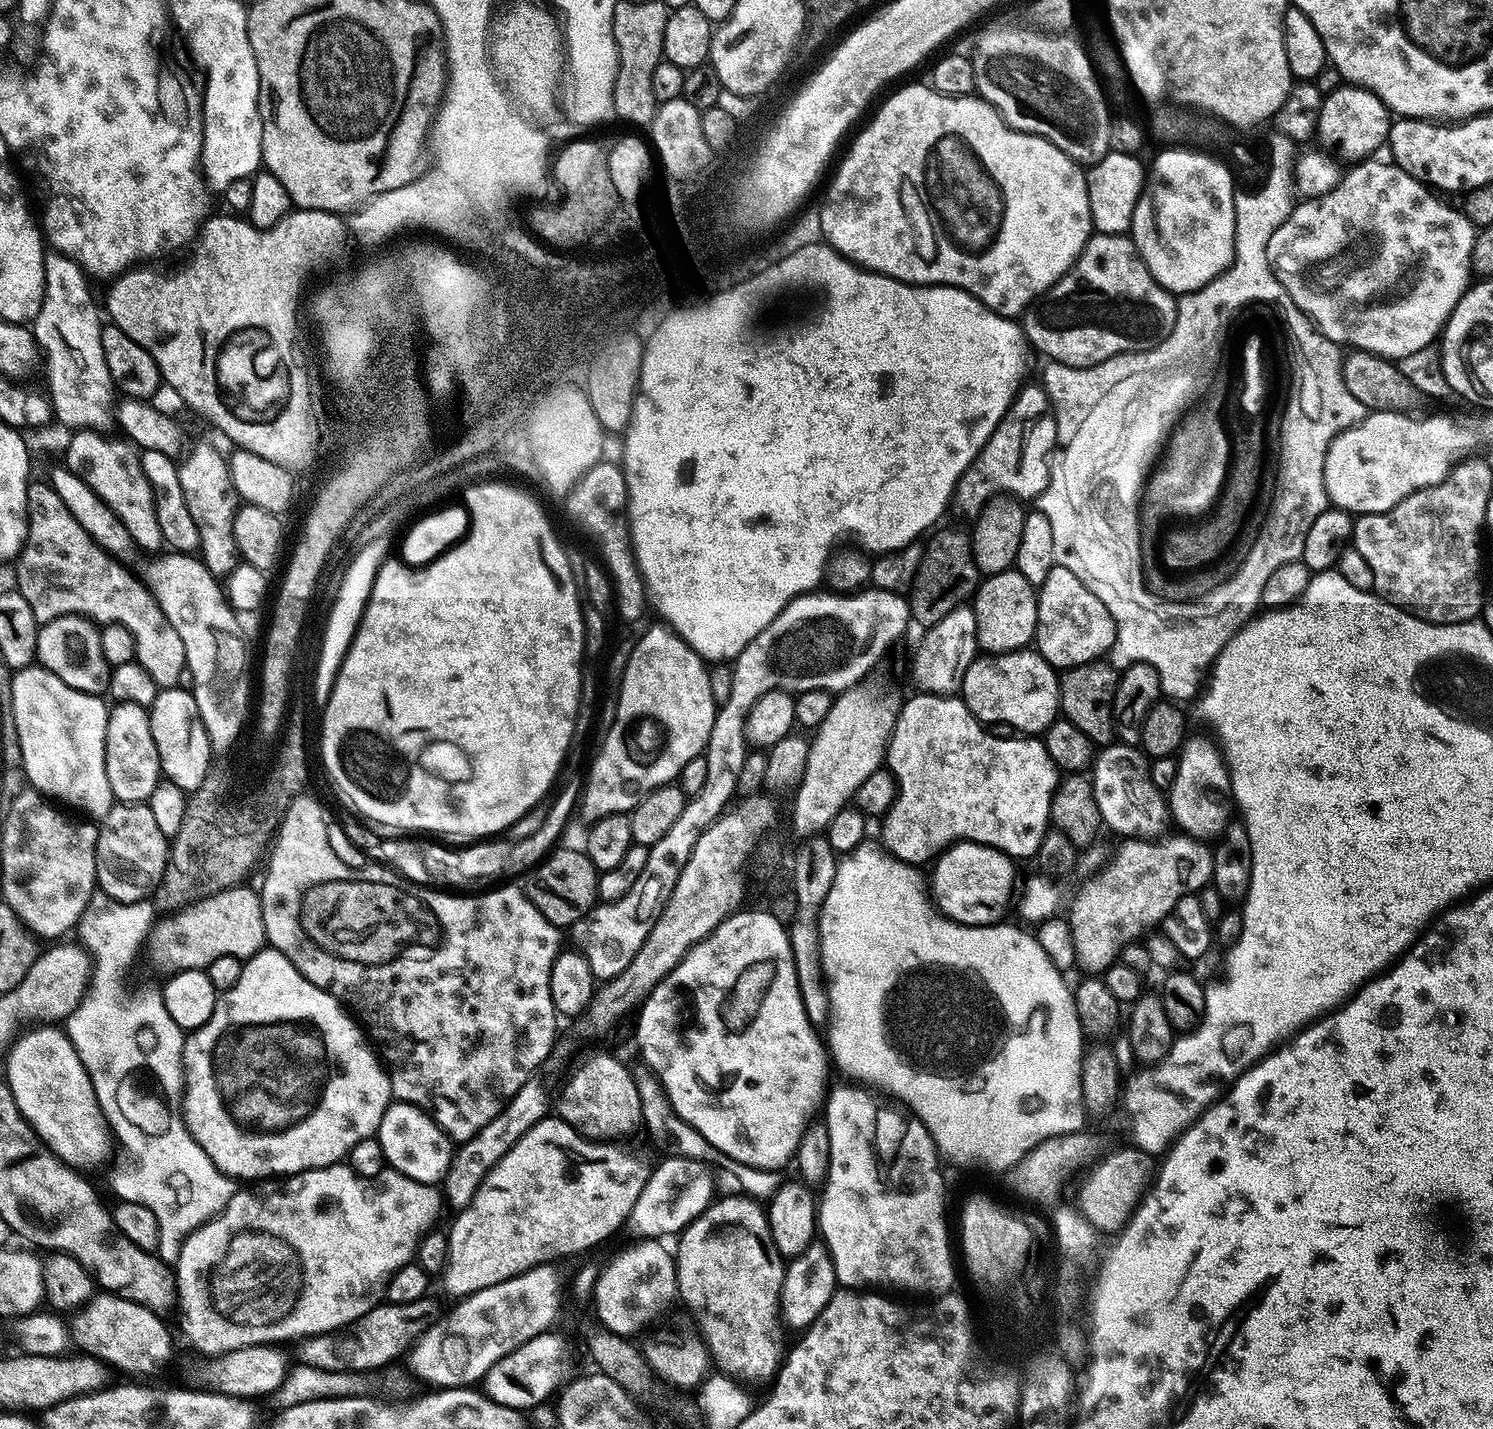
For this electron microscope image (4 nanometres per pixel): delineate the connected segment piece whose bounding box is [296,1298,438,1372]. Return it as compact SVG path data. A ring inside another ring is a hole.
M432 1298L405 1304L381 1302L371 1308L362 1318L333 1332L322 1332L316 1336L305 1336L296 1348L299 1363L317 1367L318 1370L369 1372L383 1369L399 1361L399 1356L409 1351L429 1324L437 1319L436 1304Z

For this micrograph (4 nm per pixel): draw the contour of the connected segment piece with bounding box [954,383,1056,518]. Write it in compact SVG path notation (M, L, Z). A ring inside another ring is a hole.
M1039 383L1030 384L1021 387L992 437L956 483L954 508L968 518L977 516L991 496L1007 494L1028 502L1031 496L1039 497L1048 484L1049 459L1056 446L1055 418L1047 392Z

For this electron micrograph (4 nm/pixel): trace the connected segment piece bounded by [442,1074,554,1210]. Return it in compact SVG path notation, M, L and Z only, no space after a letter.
M533 1074L524 1083L522 1090L518 1090L518 1094L514 1094L514 1098L510 1098L504 1105L498 1118L494 1118L486 1126L482 1126L482 1130L477 1132L474 1138L463 1141L453 1151L448 1172L442 1181L442 1195L447 1207L459 1210L467 1206L476 1191L479 1190L480 1183L483 1182L488 1171L506 1155L510 1146L514 1146L514 1142L518 1142L518 1138L522 1138L522 1134L526 1134L526 1130L530 1130L530 1126L545 1119L553 1111L553 1108L554 1092L548 1089L546 1081L539 1080L539 1075Z

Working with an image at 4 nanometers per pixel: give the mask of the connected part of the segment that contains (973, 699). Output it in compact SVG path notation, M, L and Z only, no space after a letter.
M1017 650L1014 652L998 652L995 654L980 654L976 659L970 662L970 666L966 670L966 674L962 678L962 686L959 695L962 697L964 704L969 708L976 719L985 726L996 726L992 724L1009 724L1012 728L1017 728L1020 734L1042 734L1055 720L1061 715L1060 710L1060 676L1057 669L1046 662L1046 658L1042 658L1040 653L1035 650Z

